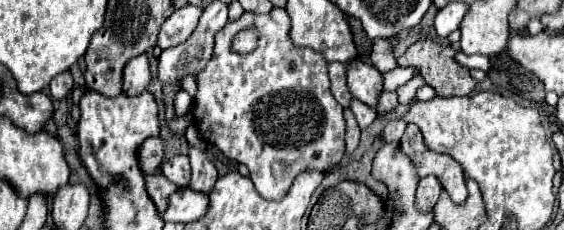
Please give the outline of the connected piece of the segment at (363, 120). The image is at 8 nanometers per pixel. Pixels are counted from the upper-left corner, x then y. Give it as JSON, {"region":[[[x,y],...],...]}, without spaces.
{"region":[[[352,98],[352,102],[350,102],[350,110],[352,110],[352,114],[356,116],[360,128],[366,128],[366,126],[372,124],[372,120],[376,118],[376,116],[374,116],[374,110],[370,110],[366,104],[358,102],[356,98]]]}

